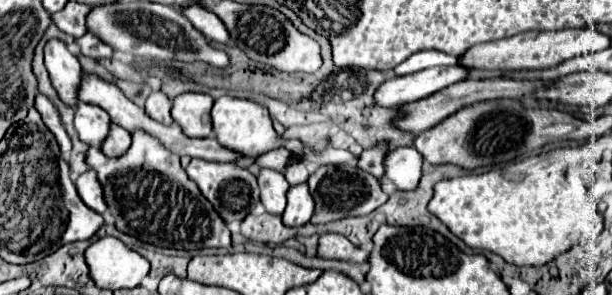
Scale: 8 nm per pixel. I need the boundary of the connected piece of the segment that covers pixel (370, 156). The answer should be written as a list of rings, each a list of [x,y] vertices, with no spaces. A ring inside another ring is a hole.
[[[379,141],[369,149],[363,149],[361,157],[359,157],[359,169],[375,175],[377,179],[383,175],[383,157],[387,151],[387,143]]]

